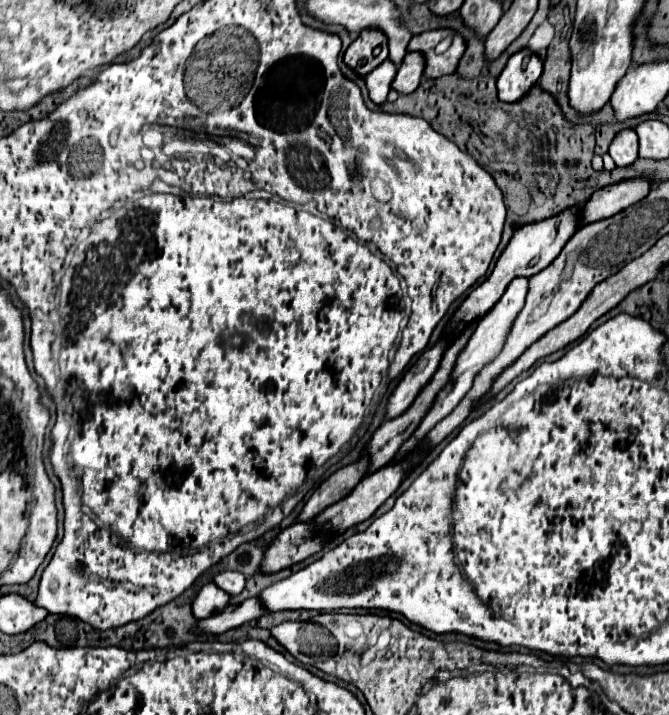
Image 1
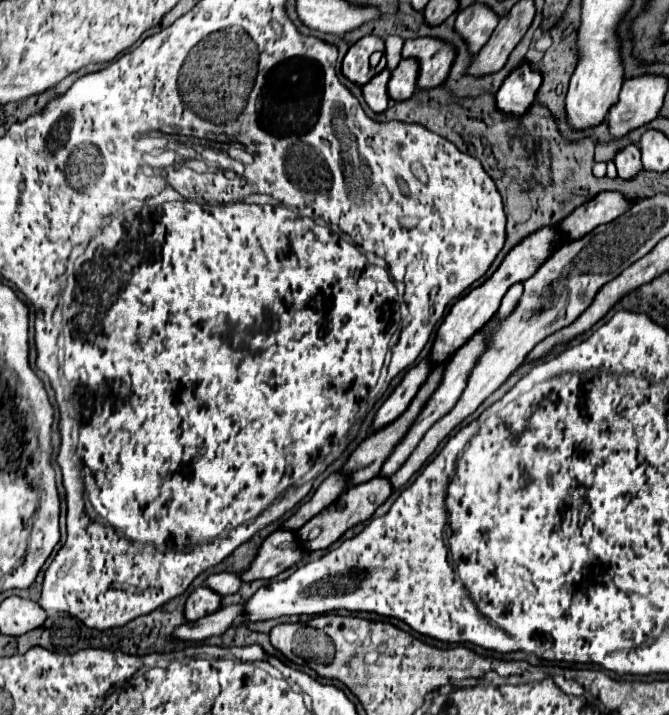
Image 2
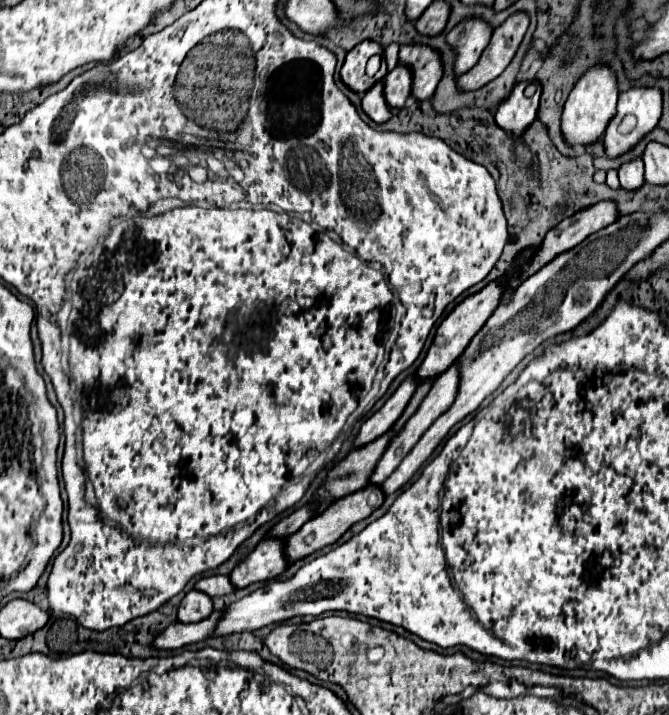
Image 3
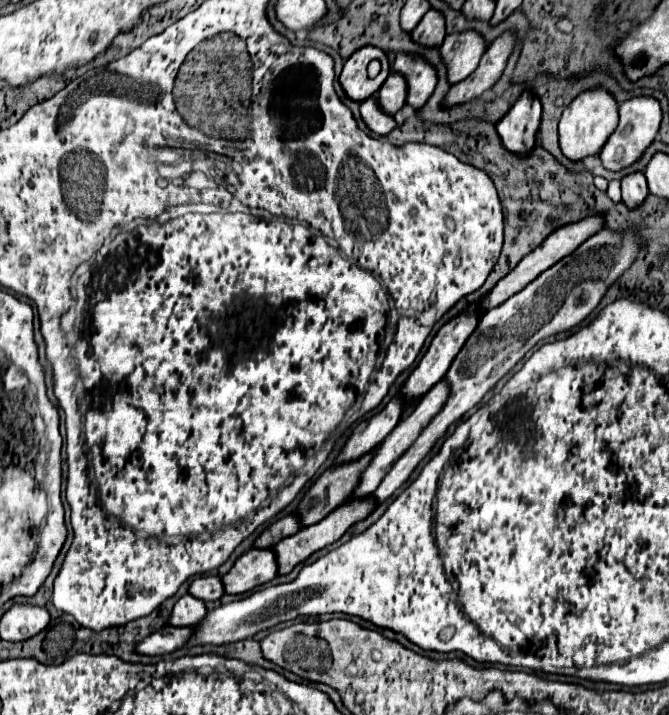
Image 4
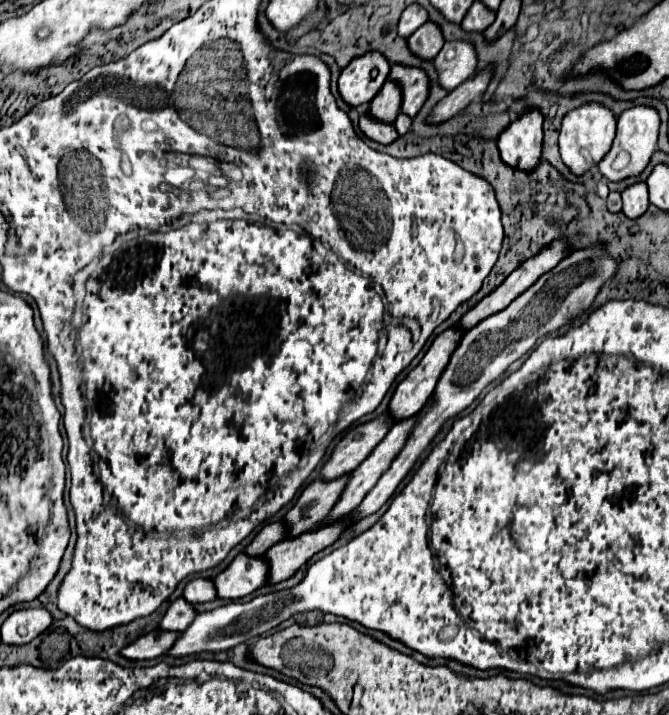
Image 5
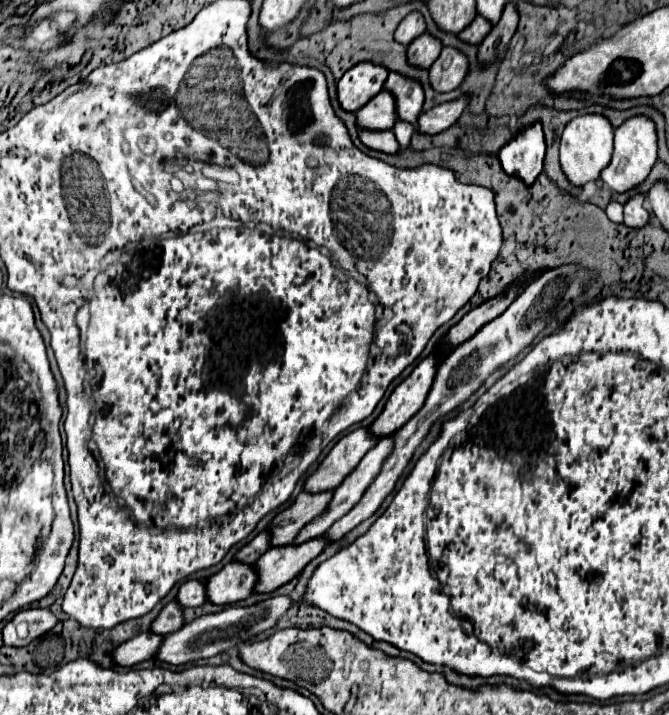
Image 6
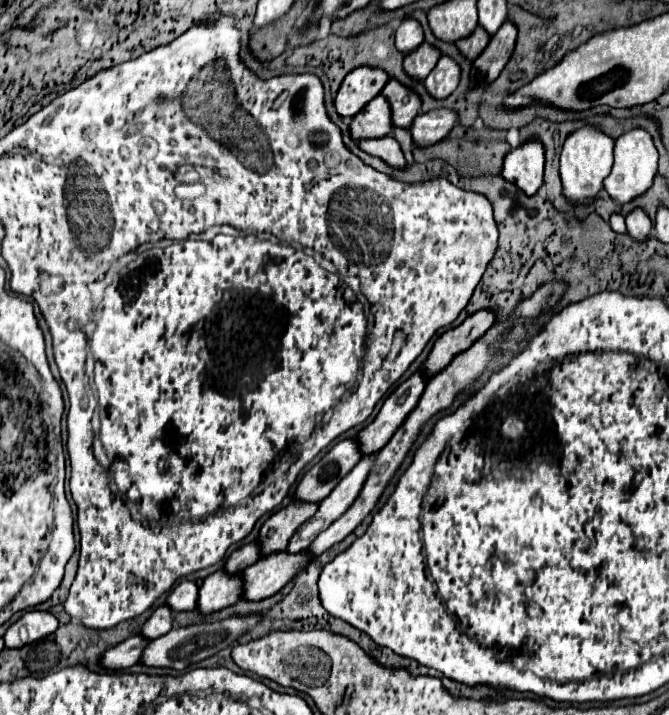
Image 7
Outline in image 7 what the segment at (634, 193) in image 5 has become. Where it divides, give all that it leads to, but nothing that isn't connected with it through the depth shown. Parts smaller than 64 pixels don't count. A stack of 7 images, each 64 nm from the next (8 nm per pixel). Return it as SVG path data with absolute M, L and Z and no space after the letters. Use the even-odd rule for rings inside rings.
M634 208L632 212L626 214L626 228L628 228L630 236L634 236L638 240L644 240L644 238L650 236L652 220L642 208Z

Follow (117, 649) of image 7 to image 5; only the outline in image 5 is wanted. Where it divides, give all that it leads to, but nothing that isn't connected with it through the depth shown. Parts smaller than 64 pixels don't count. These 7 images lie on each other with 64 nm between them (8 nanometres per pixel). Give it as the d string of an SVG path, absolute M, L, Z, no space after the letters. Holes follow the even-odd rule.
M154 630L150 634L140 636L136 642L126 646L122 654L130 660L150 660L166 654L174 642L178 640L180 632L168 632L168 630Z

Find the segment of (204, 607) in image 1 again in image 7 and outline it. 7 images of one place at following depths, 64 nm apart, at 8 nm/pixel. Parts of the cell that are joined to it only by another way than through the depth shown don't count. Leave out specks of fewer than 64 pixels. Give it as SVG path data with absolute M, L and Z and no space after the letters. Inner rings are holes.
M160 606L142 626L142 634L148 636L150 640L154 640L158 636L168 634L172 630L172 626L174 626L174 610L170 606Z

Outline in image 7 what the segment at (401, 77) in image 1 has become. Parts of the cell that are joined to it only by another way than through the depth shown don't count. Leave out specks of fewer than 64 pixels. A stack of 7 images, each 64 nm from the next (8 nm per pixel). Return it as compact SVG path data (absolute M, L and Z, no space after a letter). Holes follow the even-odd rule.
M382 94L376 100L370 100L352 120L350 132L354 140L370 138L370 136L386 136L392 130L392 110L388 100Z

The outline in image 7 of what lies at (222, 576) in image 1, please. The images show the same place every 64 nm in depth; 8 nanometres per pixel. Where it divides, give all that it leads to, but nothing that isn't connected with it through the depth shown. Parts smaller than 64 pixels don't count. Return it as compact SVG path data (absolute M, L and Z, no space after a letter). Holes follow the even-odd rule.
M182 580L174 592L168 596L168 606L172 606L176 612L180 610L194 610L198 606L198 586L190 580Z

